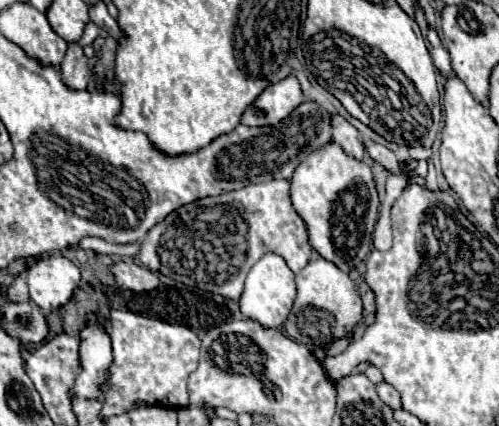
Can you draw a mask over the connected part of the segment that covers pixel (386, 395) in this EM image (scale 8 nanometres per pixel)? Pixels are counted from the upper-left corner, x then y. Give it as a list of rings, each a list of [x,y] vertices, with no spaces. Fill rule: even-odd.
[[[381,382],[381,384],[377,384],[377,392],[379,392],[379,398],[387,406],[391,406],[393,410],[401,408],[401,394],[397,394],[397,390],[393,386],[389,386],[387,382]]]

